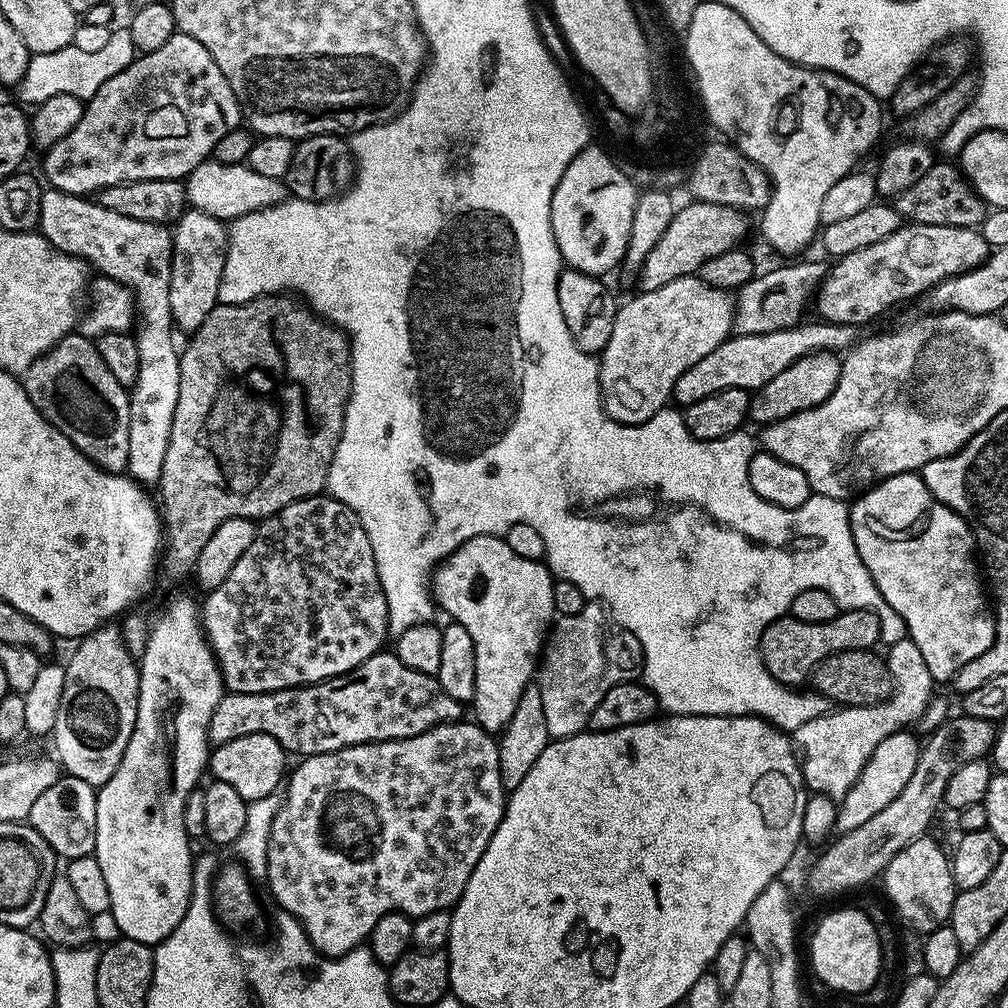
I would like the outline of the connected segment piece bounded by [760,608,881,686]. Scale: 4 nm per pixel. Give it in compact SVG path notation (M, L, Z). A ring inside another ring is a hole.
M849 608L841 611L828 624L798 622L791 614L781 616L768 626L760 639L760 657L766 670L779 684L800 686L831 652L845 652L851 648L873 647L880 640L881 620L870 608Z

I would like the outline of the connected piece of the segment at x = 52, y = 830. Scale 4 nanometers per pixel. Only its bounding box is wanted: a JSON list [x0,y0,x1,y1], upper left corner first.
[27,775,97,861]

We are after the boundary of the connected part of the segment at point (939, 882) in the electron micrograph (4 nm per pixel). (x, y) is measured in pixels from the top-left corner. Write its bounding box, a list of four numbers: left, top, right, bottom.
[882,834,958,934]

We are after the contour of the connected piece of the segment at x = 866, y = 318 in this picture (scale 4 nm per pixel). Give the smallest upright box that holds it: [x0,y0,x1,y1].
[814,223,990,326]

